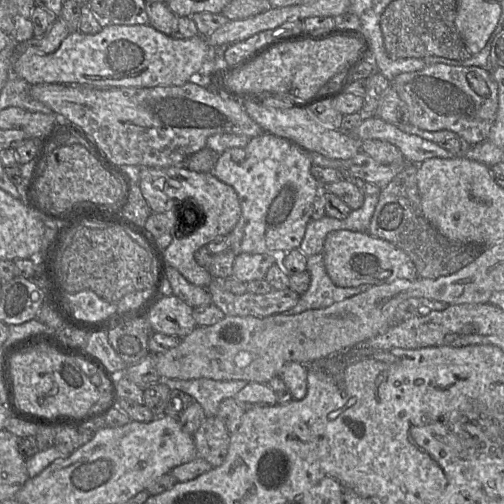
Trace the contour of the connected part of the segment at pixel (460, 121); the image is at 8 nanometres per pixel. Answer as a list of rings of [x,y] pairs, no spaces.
[[[428,65],[419,71],[398,74],[390,86],[405,103],[411,125],[426,131],[452,131],[467,146],[488,139],[498,110],[498,86],[490,67]]]

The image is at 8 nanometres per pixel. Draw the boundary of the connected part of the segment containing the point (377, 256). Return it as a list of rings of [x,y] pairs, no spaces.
[[[336,230],[327,234],[323,246],[324,265],[331,281],[340,287],[378,285],[397,279],[415,280],[416,268],[409,256],[392,243],[368,232]]]

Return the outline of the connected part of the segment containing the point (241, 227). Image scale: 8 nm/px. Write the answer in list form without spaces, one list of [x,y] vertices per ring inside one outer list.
[[[264,132],[259,136],[249,139],[247,144],[243,147],[229,148],[226,149],[221,154],[219,154],[218,160],[210,172],[220,181],[233,187],[233,189],[235,190],[238,196],[240,202],[240,208],[241,208],[240,218],[237,224],[235,225],[235,227],[230,232],[229,248],[235,253],[235,255],[241,253],[259,254],[259,253],[288,252],[292,249],[299,247],[305,233],[306,225],[308,221],[311,219],[312,203],[315,197],[320,192],[320,184],[318,184],[318,182],[313,178],[310,172],[310,169],[313,164],[311,162],[309,152],[315,152],[315,151],[306,151],[302,147],[298,146],[297,144],[285,138],[273,135],[268,132]]]

